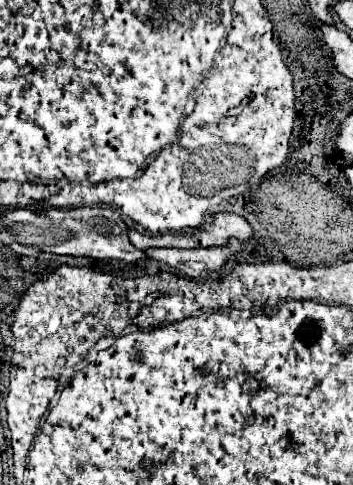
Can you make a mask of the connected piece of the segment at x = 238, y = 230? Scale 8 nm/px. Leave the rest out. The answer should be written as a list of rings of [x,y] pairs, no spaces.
[[[216,213],[208,225],[184,229],[178,233],[164,233],[164,235],[142,235],[134,229],[128,231],[130,243],[138,249],[148,247],[214,247],[224,245],[228,237],[236,237],[246,241],[252,237],[252,227],[244,217],[234,213]]]

